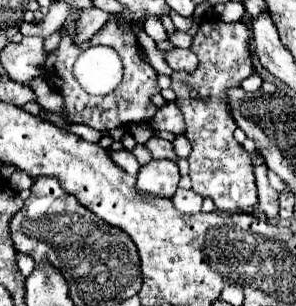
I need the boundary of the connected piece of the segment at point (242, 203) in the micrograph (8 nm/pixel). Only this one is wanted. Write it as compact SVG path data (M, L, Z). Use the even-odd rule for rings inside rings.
M218 18L202 20L190 46L190 50L198 58L198 68L190 74L174 72L170 76L172 90L176 92L176 104L186 120L184 134L192 144L192 154L188 158L192 190L202 196L210 196L216 208L224 214L252 212L258 202L254 166L250 162L250 154L246 154L242 144L234 140L236 122L234 118L230 118L230 108L224 100L226 90L230 90L232 86L240 86L244 78L256 74L248 42L250 30L244 22L222 22ZM190 88L200 94L196 100L188 96Z

